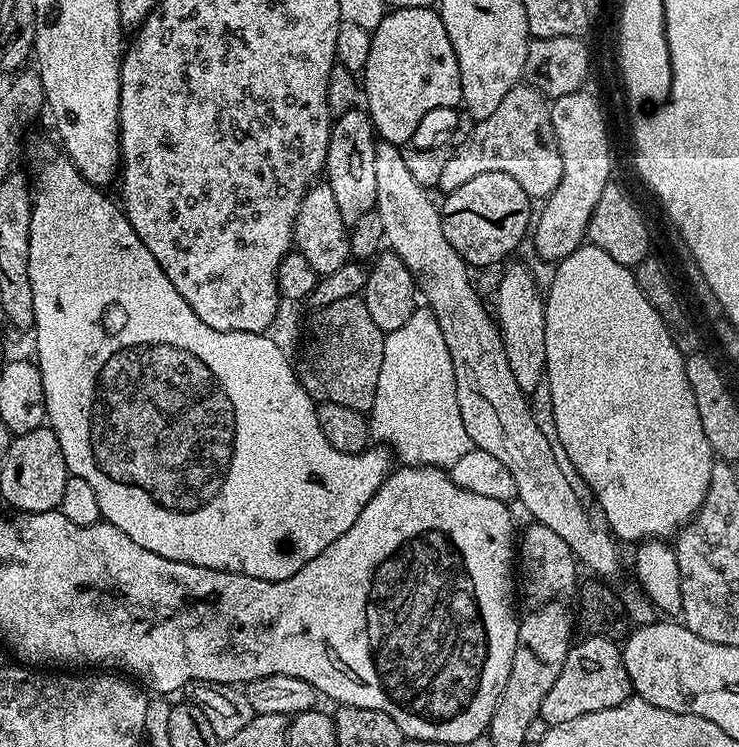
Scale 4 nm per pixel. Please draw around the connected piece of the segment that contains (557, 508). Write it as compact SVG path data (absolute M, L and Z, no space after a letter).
M377 143L374 154L374 166L376 168L376 184L378 194L376 195L375 212L382 218L384 227L384 238L387 247L396 253L398 258L412 271L413 276L418 281L419 291L426 299L427 307L431 308L436 315L438 326L442 330L442 338L446 338L446 346L450 350L450 358L454 366L454 382L456 383L456 397L458 398L458 420L464 423L464 432L472 439L471 443L475 447L486 450L486 454L494 454L506 470L514 478L516 487L516 499L530 510L533 521L554 530L566 546L576 555L577 561L584 564L600 578L609 578L620 568L620 552L616 549L617 543L603 527L596 528L594 521L588 517L588 512L583 508L581 497L570 482L566 480L558 468L557 459L554 458L554 450L550 448L550 443L546 442L546 437L538 426L536 416L532 413L532 406L529 397L519 388L516 383L510 362L506 358L506 350L503 346L503 338L493 313L484 309L484 304L480 301L480 296L476 293L476 288L472 285L472 280L468 277L470 273L469 265L446 242L446 234L442 234L442 222L440 221L440 210L437 201L432 201L429 189L423 188L414 174L410 174L410 169L406 166L406 158L403 151L395 144Z

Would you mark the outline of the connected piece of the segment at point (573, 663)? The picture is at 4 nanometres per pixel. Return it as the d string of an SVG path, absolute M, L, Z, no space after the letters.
M589 636L573 643L566 662L562 662L562 674L558 674L554 686L550 686L550 694L542 698L539 717L549 726L569 724L574 718L582 718L582 714L610 710L632 695L632 683L626 674L621 645L606 637Z

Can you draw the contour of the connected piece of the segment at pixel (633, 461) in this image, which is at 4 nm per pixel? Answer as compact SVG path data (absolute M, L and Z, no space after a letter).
M585 243L574 254L555 265L552 283L547 285L544 301L544 317L546 318L546 382L552 395L554 425L557 427L558 442L562 444L566 455L573 463L574 470L584 480L591 499L600 503L600 512L604 515L603 523L610 529L617 541L658 540L675 537L676 533L695 516L706 498L706 490L710 486L710 474L714 463L714 453L706 438L706 430L702 430L702 418L698 418L698 402L694 402L694 390L686 378L685 358L672 340L664 319L654 310L654 306L642 294L633 269L624 264L614 262L606 250L598 250L592 243Z

